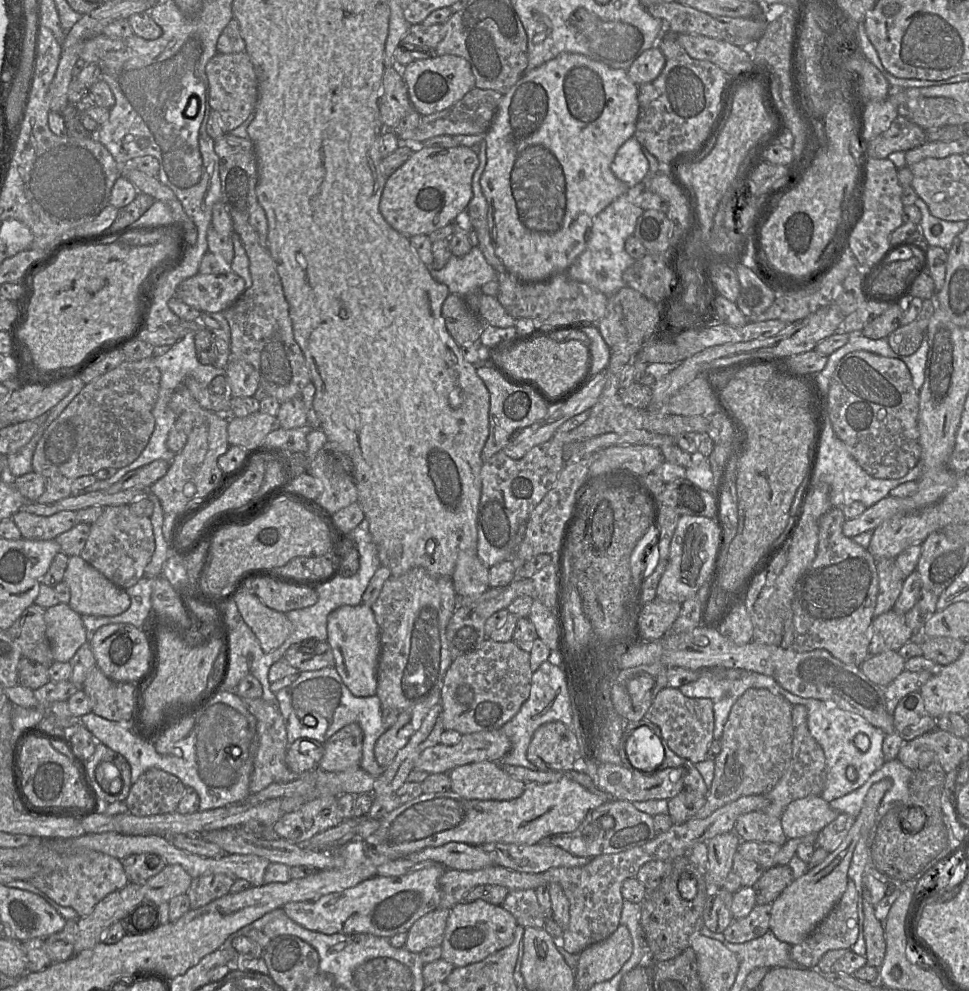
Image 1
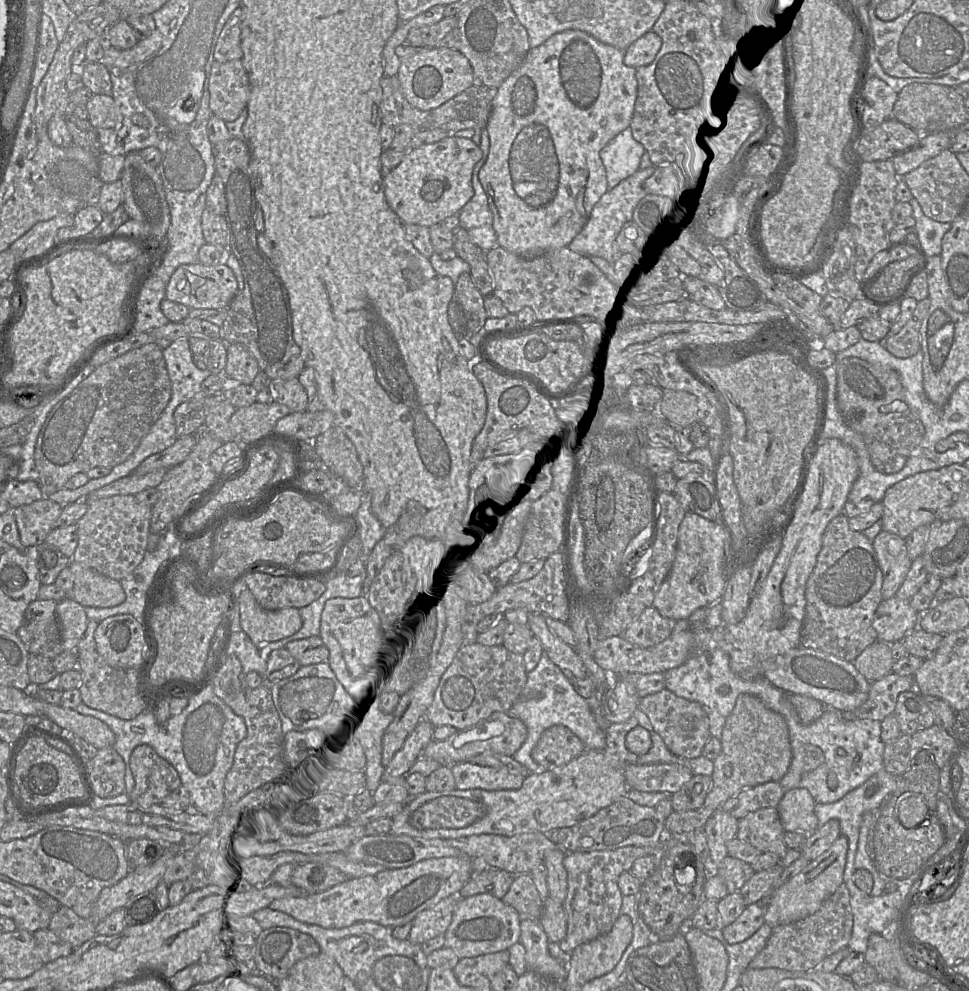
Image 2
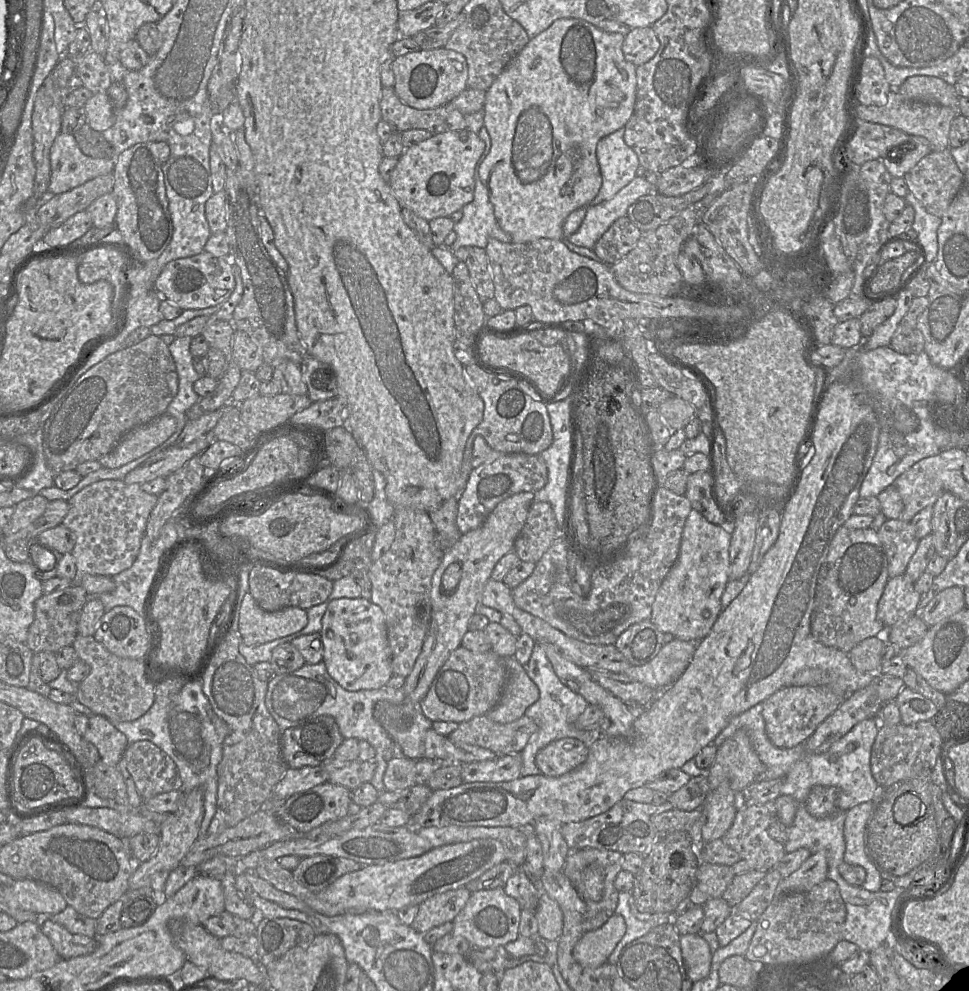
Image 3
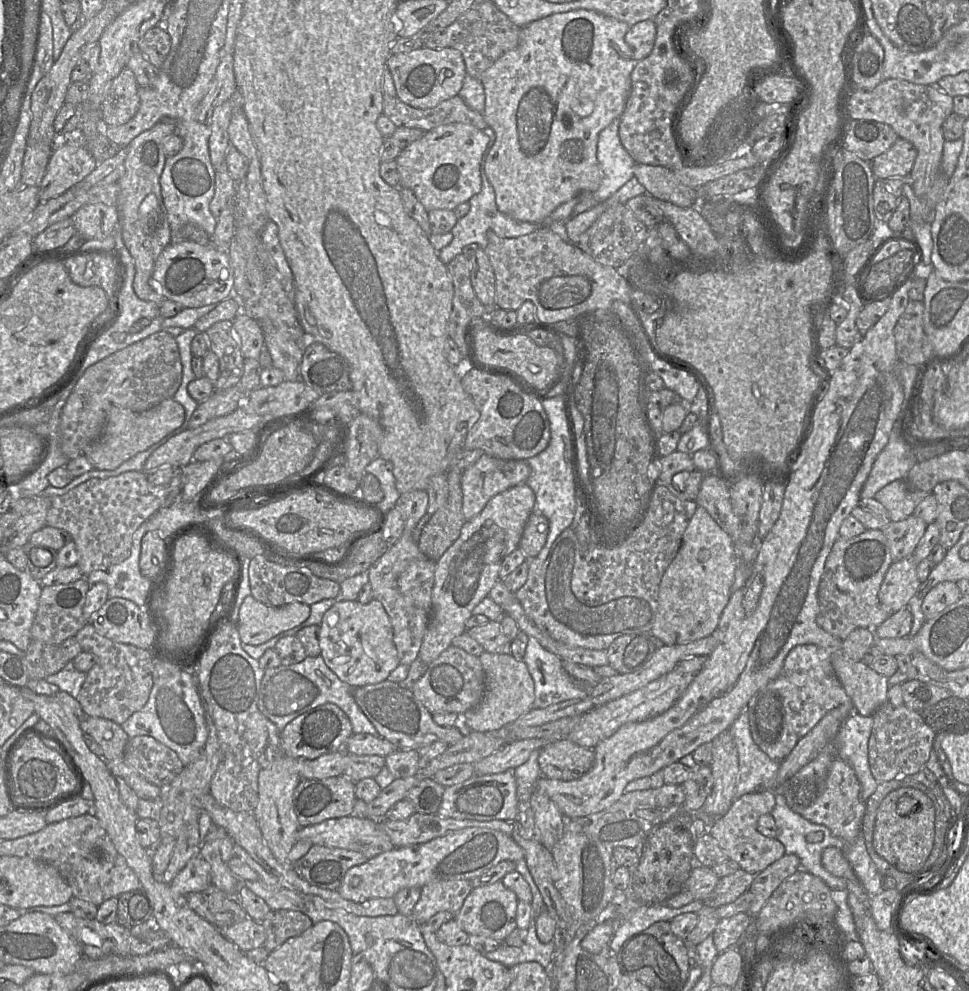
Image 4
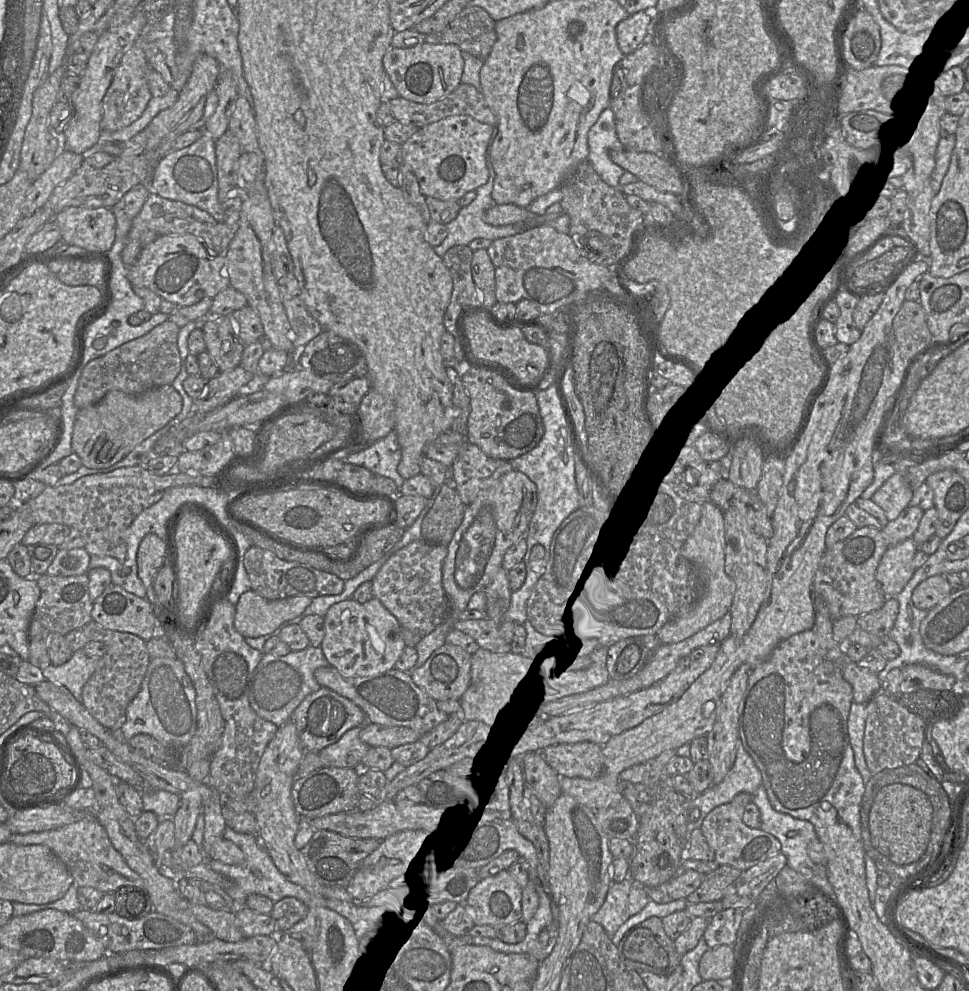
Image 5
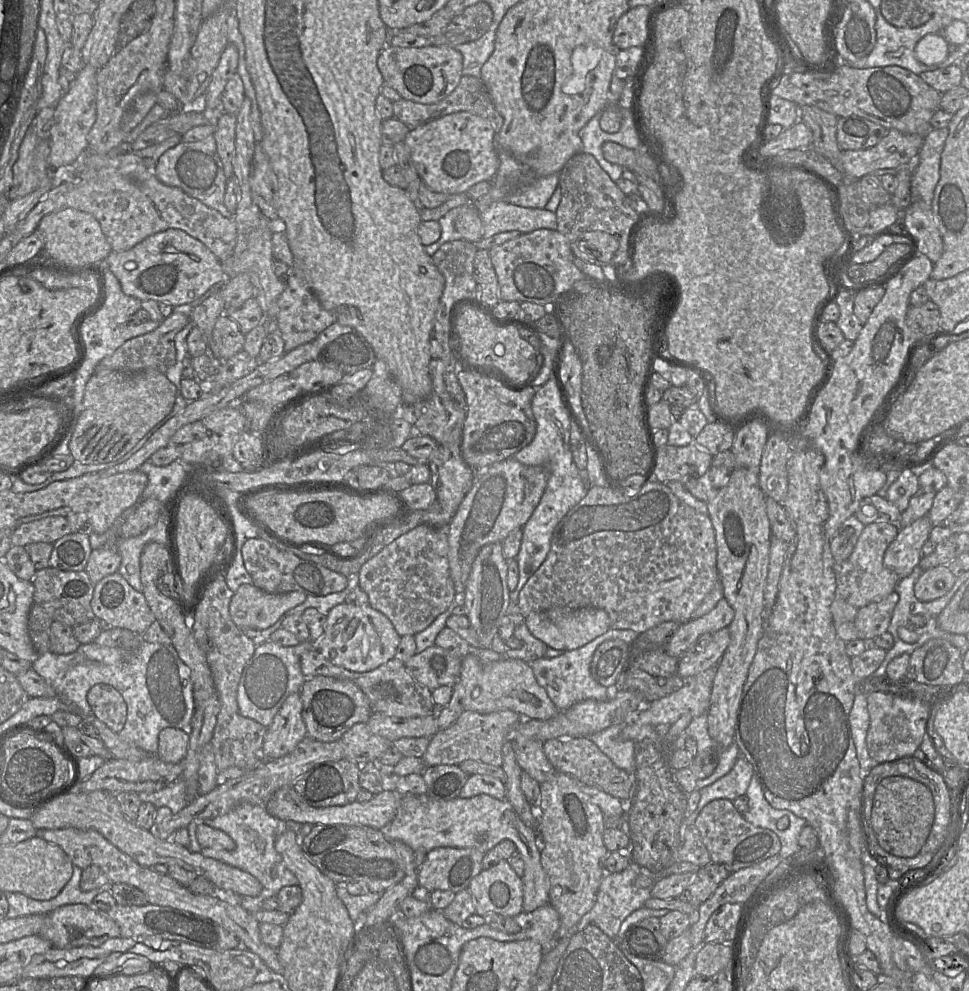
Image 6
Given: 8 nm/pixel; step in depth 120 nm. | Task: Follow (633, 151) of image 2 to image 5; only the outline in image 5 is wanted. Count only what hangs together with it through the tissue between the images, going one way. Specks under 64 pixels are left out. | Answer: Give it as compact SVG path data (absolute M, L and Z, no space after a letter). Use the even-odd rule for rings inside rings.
M611 107L603 110L588 132L588 161L601 179L610 186L620 187L619 180L625 170L609 157L611 150L625 150L616 132L615 115Z

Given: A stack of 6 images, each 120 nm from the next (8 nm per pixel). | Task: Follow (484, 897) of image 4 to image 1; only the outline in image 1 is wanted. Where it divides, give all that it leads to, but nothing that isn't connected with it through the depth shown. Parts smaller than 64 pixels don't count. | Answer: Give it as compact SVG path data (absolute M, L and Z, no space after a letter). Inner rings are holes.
M482 899L470 903L460 902L450 909L441 943L441 958L454 967L479 962L510 945L517 925L515 917L501 905L493 905Z

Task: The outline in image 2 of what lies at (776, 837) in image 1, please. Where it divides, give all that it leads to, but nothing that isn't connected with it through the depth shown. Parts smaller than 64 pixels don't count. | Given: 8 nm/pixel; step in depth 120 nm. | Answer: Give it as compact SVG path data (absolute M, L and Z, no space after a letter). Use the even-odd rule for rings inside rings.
M763 808L738 821L736 838L752 845L761 853L777 854L781 862L787 855L784 832L777 808Z

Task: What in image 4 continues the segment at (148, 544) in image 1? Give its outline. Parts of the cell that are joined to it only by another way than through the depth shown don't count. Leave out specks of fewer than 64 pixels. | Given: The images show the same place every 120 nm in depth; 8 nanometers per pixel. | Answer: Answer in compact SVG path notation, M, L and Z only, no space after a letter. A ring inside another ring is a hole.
M127 471L105 479L91 478L63 495L51 498L46 526L68 531L76 544L84 577L125 561L138 527L165 504L168 486L151 484L144 471Z

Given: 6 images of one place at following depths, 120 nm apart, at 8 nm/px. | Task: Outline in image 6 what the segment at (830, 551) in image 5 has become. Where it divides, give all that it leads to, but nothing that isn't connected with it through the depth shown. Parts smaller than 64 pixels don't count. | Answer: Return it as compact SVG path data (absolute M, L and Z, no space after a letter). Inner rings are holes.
M889 522L865 525L850 557L833 565L837 596L857 608L862 608L870 603L879 602L895 592L899 577L884 565L884 554L898 532L899 525Z

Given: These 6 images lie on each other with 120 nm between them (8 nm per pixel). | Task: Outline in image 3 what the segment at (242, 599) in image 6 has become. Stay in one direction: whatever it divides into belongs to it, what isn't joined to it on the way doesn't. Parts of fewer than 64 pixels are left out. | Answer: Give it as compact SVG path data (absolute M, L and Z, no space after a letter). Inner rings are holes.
M250 592L242 600L239 633L247 646L255 646L289 636L308 624L307 610L288 607L268 612L259 607Z

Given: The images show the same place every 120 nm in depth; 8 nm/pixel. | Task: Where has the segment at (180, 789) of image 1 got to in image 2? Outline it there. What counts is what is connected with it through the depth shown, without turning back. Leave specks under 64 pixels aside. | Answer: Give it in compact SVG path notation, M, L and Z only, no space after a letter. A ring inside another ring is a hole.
M149 745L134 749L130 768L135 779L130 801L141 808L160 806L166 797L182 787L176 769Z

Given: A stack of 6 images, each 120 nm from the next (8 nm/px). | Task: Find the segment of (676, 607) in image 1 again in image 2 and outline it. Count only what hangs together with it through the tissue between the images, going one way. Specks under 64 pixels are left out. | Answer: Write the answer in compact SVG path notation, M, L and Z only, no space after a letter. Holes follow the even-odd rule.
M649 607L626 629L623 638L638 647L650 648L665 641L674 632L677 621Z

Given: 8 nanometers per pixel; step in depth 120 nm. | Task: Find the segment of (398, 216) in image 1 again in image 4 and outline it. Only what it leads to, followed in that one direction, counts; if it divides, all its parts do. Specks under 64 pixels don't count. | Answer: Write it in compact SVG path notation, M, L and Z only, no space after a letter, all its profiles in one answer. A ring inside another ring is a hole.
M465 123L440 125L425 132L421 138L402 149L395 159L400 175L400 187L411 189L428 212L434 209L454 210L459 204L469 201L480 192L480 162L489 140L489 136L483 130Z

